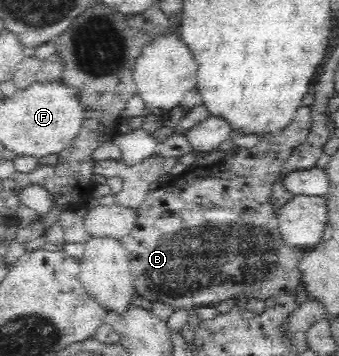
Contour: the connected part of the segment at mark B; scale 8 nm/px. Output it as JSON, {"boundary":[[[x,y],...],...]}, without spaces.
{"boundary":[[[301,107],[281,135],[263,137],[252,148],[235,148],[225,160],[208,166],[190,167],[168,183],[148,191],[134,209],[136,218],[127,235],[118,239],[127,252],[132,284],[136,294],[153,303],[165,303],[173,312],[215,308],[227,299],[273,298],[281,295],[296,296],[300,283],[297,264],[305,252],[289,247],[278,230],[278,212],[270,205],[274,182],[281,167],[294,147],[300,146],[309,135],[311,109]]]}

